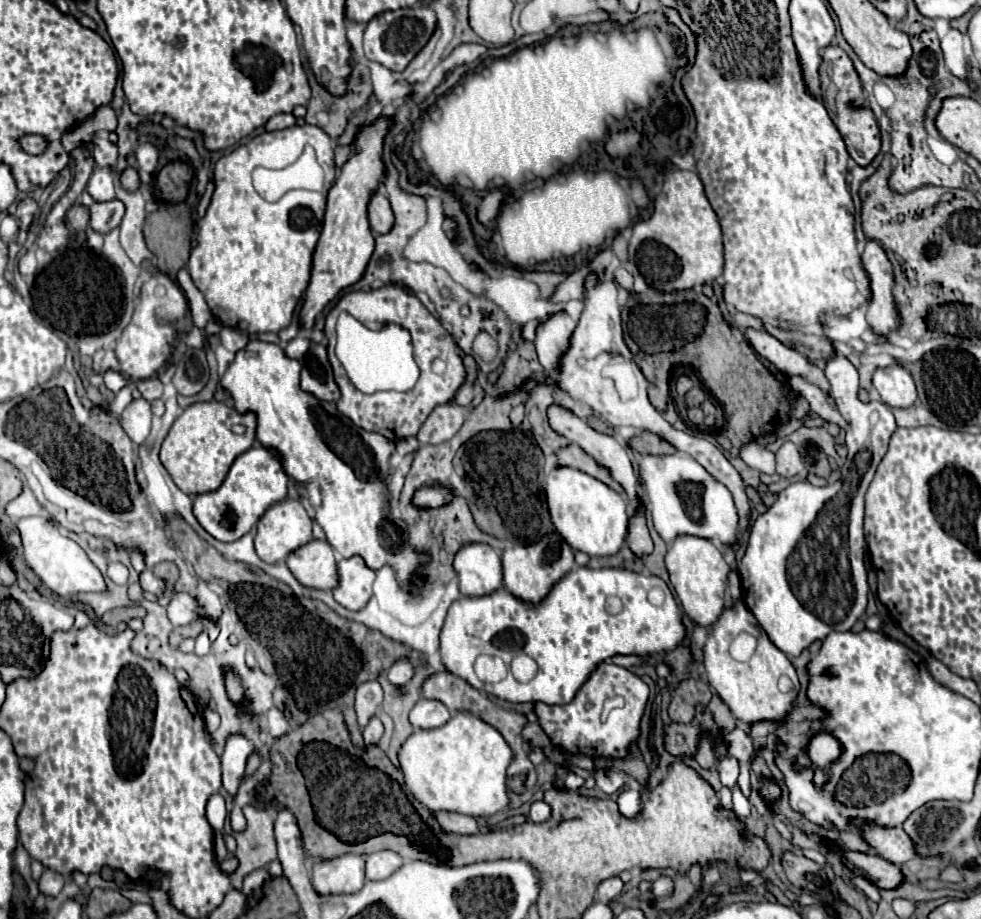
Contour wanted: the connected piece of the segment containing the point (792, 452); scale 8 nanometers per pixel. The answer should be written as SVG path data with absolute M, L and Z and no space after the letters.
M784 442L776 452L776 472L782 478L792 478L804 470L804 462L792 442Z

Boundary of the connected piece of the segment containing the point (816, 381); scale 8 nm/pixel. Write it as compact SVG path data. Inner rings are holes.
M746 330L746 338L748 342L752 344L752 348L762 356L766 358L768 362L772 362L776 366L776 370L780 374L784 374L784 378L790 378L790 376L802 376L804 380L808 380L810 384L818 386L824 394L826 394L826 400L832 408L836 408L836 402L830 394L830 384L824 376L824 370L818 368L816 364L812 364L808 358L804 358L800 352L780 344L774 336L770 336L768 332L764 330Z

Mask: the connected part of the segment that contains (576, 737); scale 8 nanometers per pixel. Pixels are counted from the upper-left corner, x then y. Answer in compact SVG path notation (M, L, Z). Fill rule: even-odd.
M604 662L590 680L578 690L576 698L570 704L564 706L548 706L548 704L536 704L538 724L544 728L544 732L550 736L552 744L572 752L572 754L586 754L586 756L612 756L622 758L628 750L628 744L638 738L640 732L640 718L644 712L648 700L648 686L630 670L616 666L612 662ZM622 696L624 706L614 708L608 718L602 722L602 704L608 698Z

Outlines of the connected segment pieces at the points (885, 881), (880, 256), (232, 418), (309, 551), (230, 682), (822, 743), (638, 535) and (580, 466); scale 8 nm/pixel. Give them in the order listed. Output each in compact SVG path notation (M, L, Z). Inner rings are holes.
M846 852L844 864L858 876L870 880L876 888L894 890L904 884L904 874L896 864L876 856L876 854L860 854L860 852Z
M876 240L866 242L866 250L862 254L862 266L868 274L872 290L872 302L868 304L866 320L874 328L874 332L888 334L898 326L896 304L892 298L894 276L892 276L892 264Z
M196 402L190 404L172 424L168 436L162 442L160 448L160 460L168 474L172 476L174 484L186 492L186 494L202 494L216 490L222 480L226 478L234 458L242 452L246 452L256 436L256 418L252 412L240 414L234 408L222 404L222 402ZM234 424L242 424L246 430L244 434L234 434L230 428Z
M310 540L294 550L286 560L294 578L308 588L332 590L338 582L334 550L328 542Z
M226 676L226 690L228 690L228 696L232 702L240 702L242 700L242 686L240 686L240 680L234 678L234 676Z
M830 734L814 736L808 746L808 756L818 768L828 768L840 756L840 752L842 752L842 748L840 748L838 740Z
M638 512L638 514L634 514L630 518L628 546L632 548L632 552L636 556L642 556L642 554L652 552L652 540L650 540L650 534L648 534L648 528L646 528L646 520L644 520L644 514L642 512Z
M570 444L570 446L560 448L560 450L556 452L556 466L568 466L568 468L582 470L582 472L586 472L586 474L598 478L600 482L608 484L610 488L614 488L616 492L620 492L620 494L624 496L622 486L616 484L616 482L612 480L610 472L608 472L606 468L598 466L598 464L596 464L596 462L594 462L586 452L584 452L584 450L580 450L580 446L576 446L576 444Z

